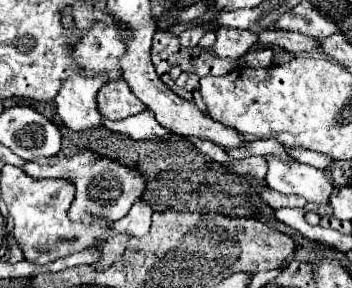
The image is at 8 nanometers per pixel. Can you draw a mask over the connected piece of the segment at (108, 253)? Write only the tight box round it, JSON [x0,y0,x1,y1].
[94,234,130,270]

